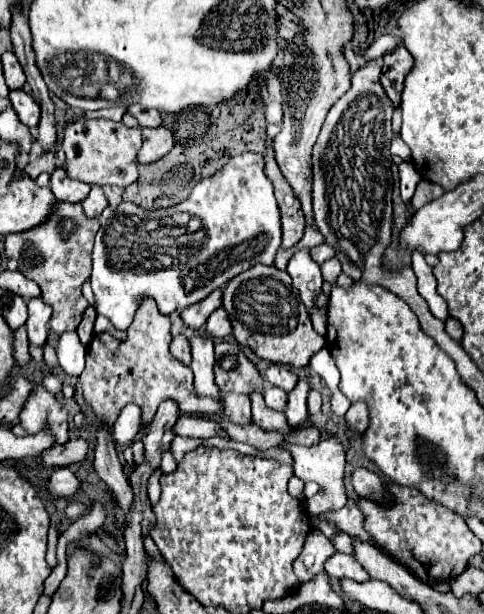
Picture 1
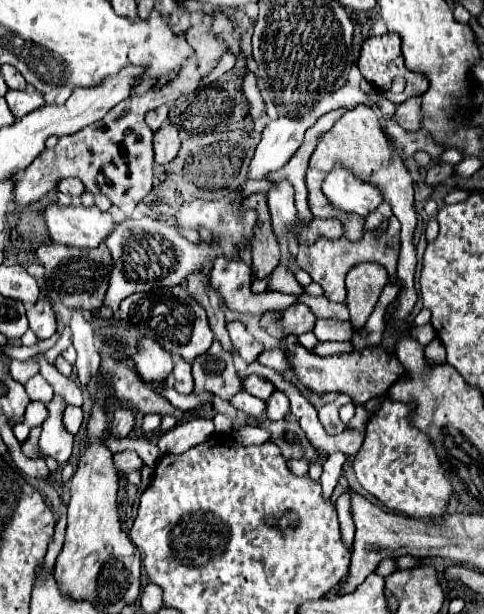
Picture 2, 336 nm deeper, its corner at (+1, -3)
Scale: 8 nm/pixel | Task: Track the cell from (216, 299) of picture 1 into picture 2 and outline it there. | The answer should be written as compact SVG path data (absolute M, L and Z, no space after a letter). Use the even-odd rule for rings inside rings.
M223 257L215 259L209 275L209 287L215 289L225 307L237 313L263 315L267 311L281 311L299 301L299 295L287 293L253 293L251 291L251 269L243 261L227 261Z

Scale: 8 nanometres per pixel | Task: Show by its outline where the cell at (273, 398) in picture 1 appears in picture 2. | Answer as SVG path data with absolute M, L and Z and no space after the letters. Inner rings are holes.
M239 391L239 393L231 399L231 403L233 403L241 413L245 413L245 415L249 415L249 417L255 417L255 419L259 419L259 417L265 413L265 409L267 409L267 403L265 403L263 399L255 397L255 395L247 393L247 391Z

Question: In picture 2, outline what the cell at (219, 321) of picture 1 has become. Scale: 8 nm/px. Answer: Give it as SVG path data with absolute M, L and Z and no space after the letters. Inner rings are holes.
M229 321L227 331L229 331L235 351L245 359L245 363L253 363L257 359L257 355L263 351L263 345L245 331L245 325L241 321Z

